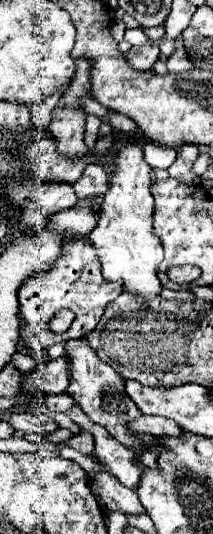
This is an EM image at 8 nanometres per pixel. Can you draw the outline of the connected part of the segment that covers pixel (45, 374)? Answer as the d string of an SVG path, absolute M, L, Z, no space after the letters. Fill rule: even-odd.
M61 355L55 361L49 361L41 371L33 371L31 375L23 377L21 391L27 393L65 393L71 377L69 377L69 359Z

